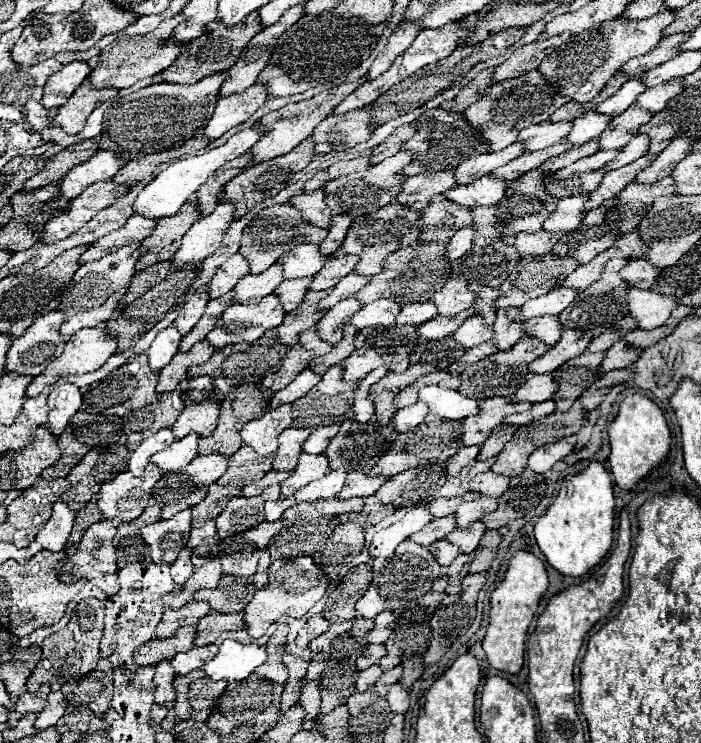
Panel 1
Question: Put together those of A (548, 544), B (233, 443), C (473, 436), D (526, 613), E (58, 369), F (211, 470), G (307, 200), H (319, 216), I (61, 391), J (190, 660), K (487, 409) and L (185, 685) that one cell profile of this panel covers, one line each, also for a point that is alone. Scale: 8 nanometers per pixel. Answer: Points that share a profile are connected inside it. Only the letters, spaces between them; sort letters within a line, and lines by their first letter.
A
B
C K
D
E
F
G H
I
J
L

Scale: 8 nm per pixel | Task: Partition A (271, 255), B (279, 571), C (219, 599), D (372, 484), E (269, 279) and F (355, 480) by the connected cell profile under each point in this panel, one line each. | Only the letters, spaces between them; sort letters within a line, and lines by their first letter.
A
B
C
D F
E

